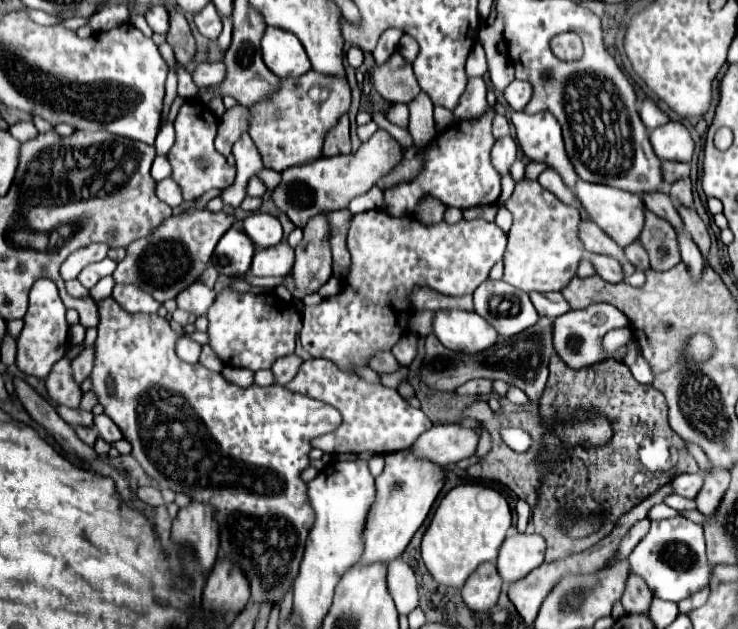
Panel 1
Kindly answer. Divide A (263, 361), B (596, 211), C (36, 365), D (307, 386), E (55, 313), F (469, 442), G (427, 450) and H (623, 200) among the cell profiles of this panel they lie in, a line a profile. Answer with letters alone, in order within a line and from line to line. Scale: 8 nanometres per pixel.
A
B H
C E
D
F G

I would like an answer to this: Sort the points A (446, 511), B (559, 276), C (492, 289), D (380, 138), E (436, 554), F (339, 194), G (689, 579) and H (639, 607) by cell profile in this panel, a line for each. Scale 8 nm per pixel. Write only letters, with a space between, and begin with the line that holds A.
A E
B
C
D F
G
H

